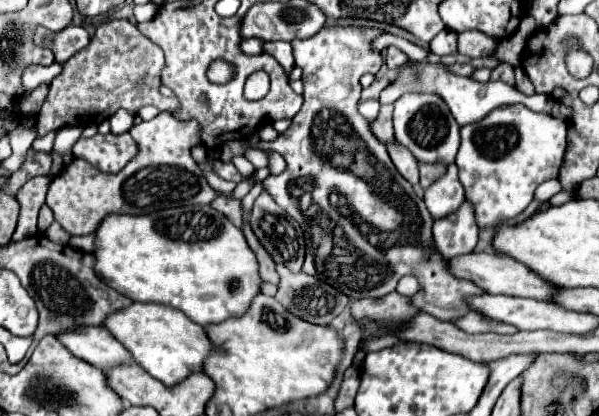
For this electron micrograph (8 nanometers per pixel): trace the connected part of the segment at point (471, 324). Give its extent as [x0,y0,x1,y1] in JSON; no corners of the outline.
[453,312,518,335]

